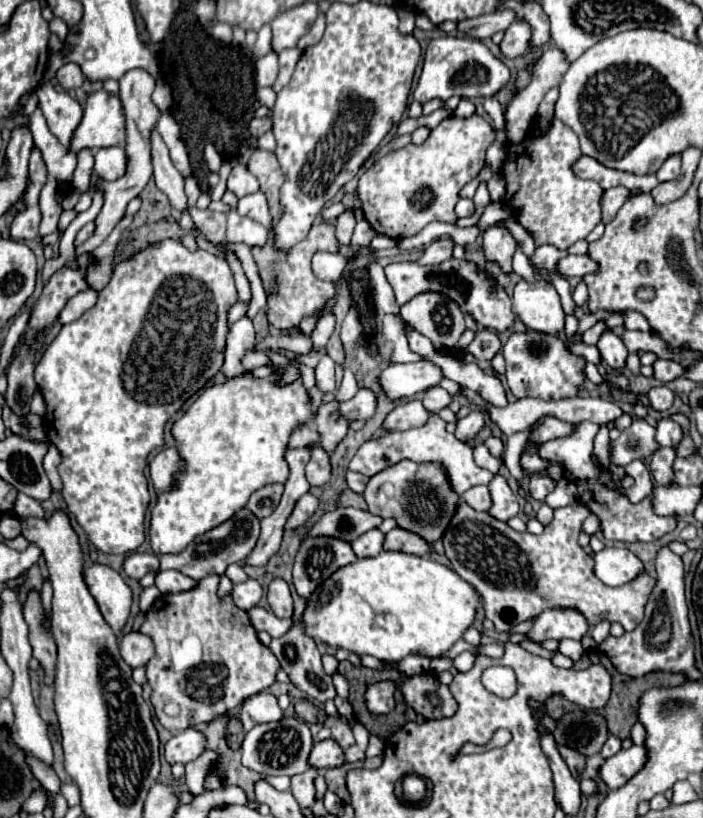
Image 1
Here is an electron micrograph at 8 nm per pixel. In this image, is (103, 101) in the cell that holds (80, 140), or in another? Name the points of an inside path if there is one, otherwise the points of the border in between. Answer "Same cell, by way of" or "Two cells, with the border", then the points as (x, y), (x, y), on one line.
Same cell, by way of (91, 121)

